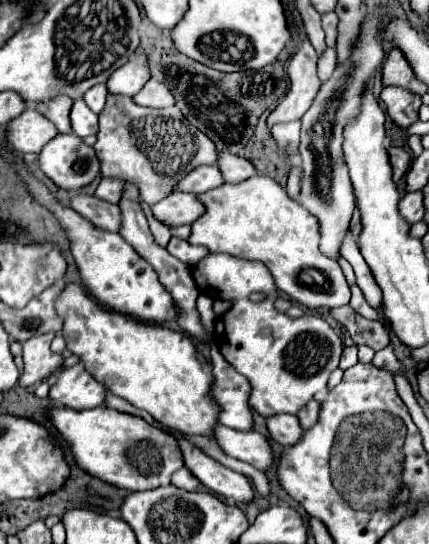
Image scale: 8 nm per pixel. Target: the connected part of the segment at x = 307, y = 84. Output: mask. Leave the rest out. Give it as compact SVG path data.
M308 38L302 40L294 56L288 60L288 78L290 78L288 94L268 116L268 126L276 122L298 120L310 108L310 102L314 100L314 94L318 92L320 86L320 80L316 76L316 60L318 60L316 52L308 42Z

